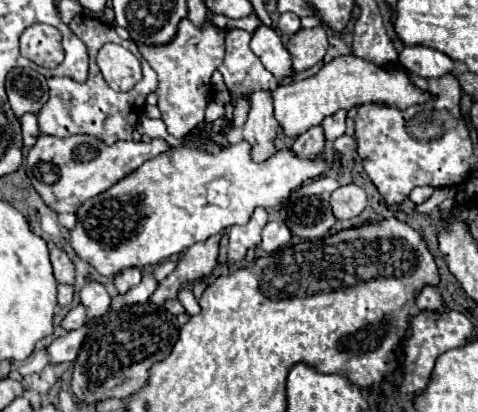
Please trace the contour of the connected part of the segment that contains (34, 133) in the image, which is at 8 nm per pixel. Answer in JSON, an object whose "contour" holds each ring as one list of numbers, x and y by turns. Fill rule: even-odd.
{"contour":[[26,113,22,119,22,135,24,135,24,145,26,147,32,147,40,135,40,129,38,129,38,121,36,121,36,115,34,113]]}

